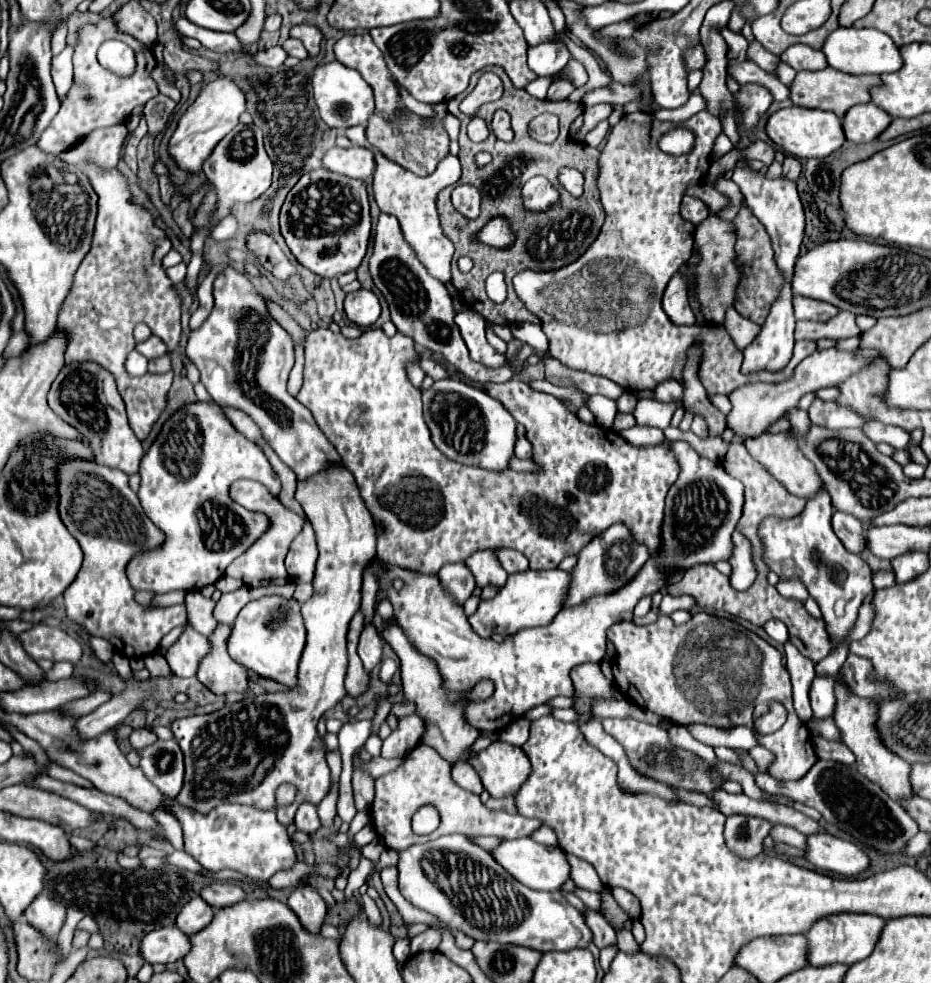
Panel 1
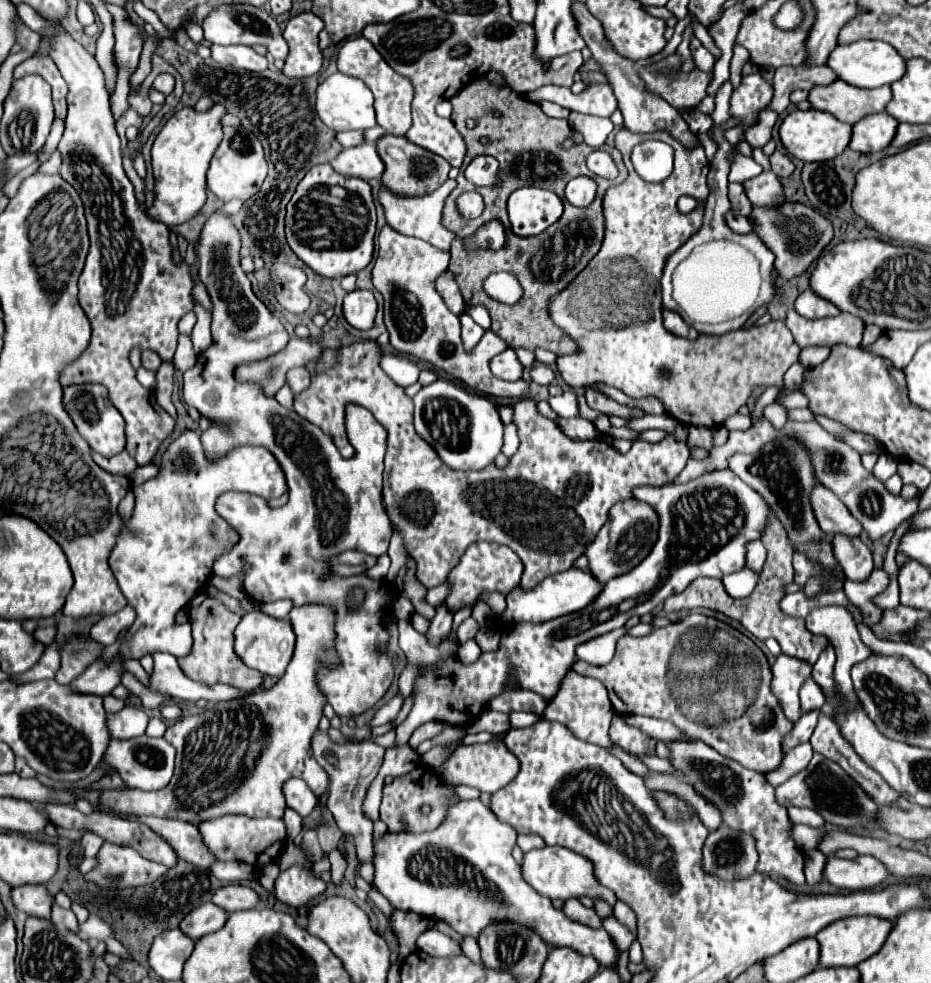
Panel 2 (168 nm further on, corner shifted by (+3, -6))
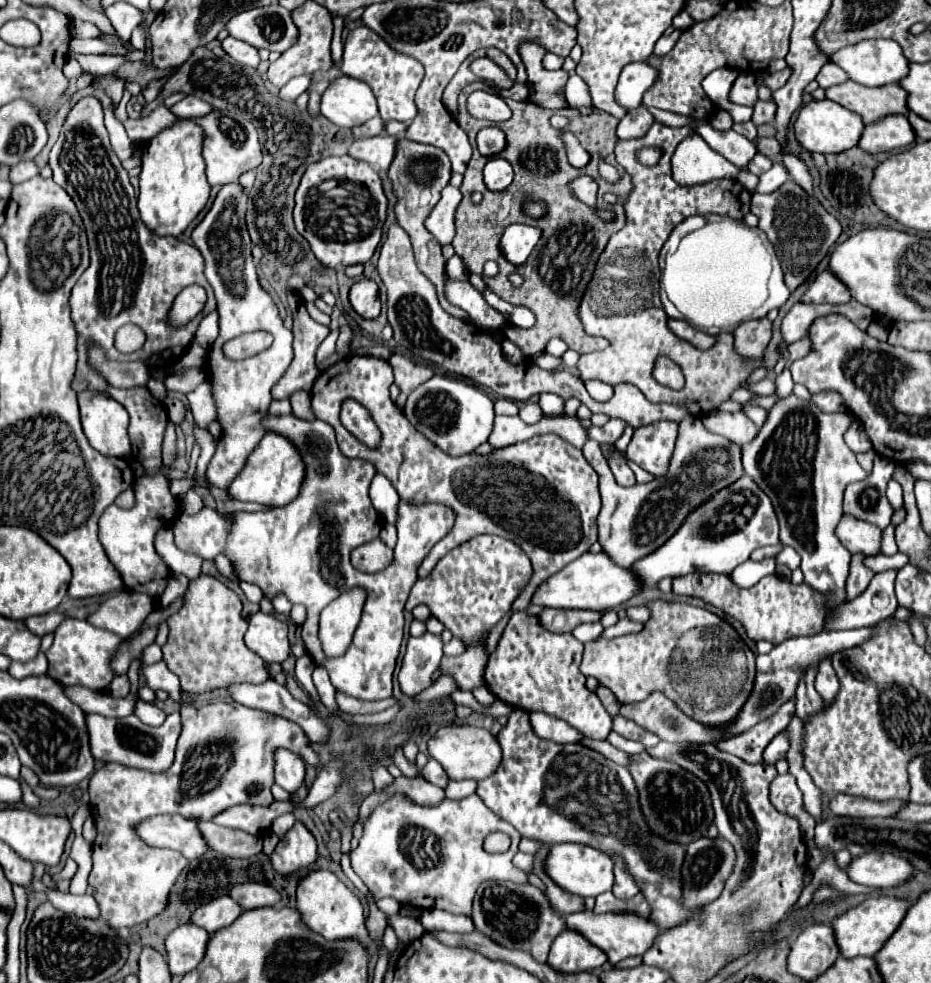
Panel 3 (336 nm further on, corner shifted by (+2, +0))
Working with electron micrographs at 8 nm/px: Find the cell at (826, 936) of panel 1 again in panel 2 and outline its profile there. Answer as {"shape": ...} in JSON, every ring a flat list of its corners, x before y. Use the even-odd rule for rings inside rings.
{"shape":[[847,917,841,921,835,921,831,925,827,925,825,929,821,929,817,933,817,941,821,945,821,965,823,967,853,967,859,965,861,961,869,959,871,955,875,955,881,945,885,943,889,931,891,931,893,923,889,919,879,919,879,917]]}

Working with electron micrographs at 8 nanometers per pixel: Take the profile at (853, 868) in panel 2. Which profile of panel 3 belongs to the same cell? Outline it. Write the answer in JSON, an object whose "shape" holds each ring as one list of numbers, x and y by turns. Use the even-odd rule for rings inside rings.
{"shape":[[864,853,862,857,852,857,846,867,848,877,860,885,872,885,880,889,896,887,910,879,914,867,892,853]]}

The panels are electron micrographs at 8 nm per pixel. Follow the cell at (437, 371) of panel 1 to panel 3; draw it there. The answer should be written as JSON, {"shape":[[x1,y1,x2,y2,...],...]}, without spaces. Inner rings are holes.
{"shape":[[392,355,390,357,390,365,394,367,394,377,396,377,396,385,400,387,400,395,395,401,396,405,401,409,404,408,408,395,422,385,424,381,428,381,434,371,430,367,426,367,424,363,416,363,410,361,402,355]]}

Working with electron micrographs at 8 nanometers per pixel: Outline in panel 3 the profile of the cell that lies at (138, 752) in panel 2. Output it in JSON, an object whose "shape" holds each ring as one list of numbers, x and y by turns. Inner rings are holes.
{"shape":[[180,713,168,715,164,725,160,725,160,727,144,725,136,715,124,717,124,719,88,715,86,725,88,725,88,733,90,733,90,749,92,749,94,759,100,759,104,763,120,763,126,767,146,769,152,773,166,771,174,761,176,739,180,733]]}

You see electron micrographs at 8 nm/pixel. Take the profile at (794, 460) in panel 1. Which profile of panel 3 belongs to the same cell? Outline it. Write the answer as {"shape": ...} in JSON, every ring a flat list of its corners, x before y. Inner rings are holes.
{"shape":[[842,513,840,523,836,527,836,535,850,553,864,553,864,555,880,553,880,529,866,521,858,521,848,513]]}

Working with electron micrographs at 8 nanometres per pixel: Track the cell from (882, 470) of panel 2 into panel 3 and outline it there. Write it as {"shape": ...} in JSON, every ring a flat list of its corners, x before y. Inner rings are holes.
{"shape":[[790,395,778,401,770,411,766,423,760,427,758,435,742,445,742,465,744,473,754,479,754,483,770,497,778,523,780,523,780,541,784,545,794,547,802,557,802,573,804,583,810,585,816,593,822,593,826,619,836,611,838,605,844,605,846,599,846,577,850,565,850,553,838,541,834,527,842,515,842,493,844,487,852,481,862,481,870,473,866,473,856,455,846,447,844,433,852,425,852,415,848,413,822,413,812,401,802,401,796,395]]}

